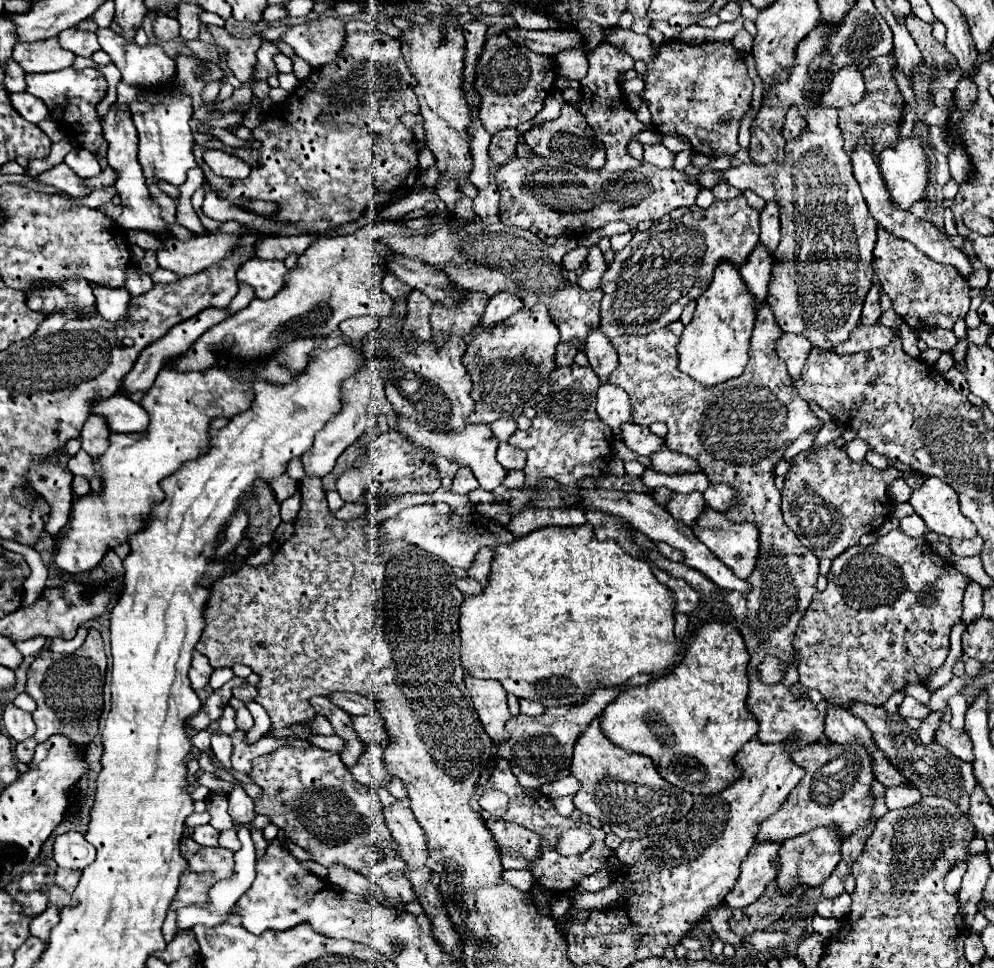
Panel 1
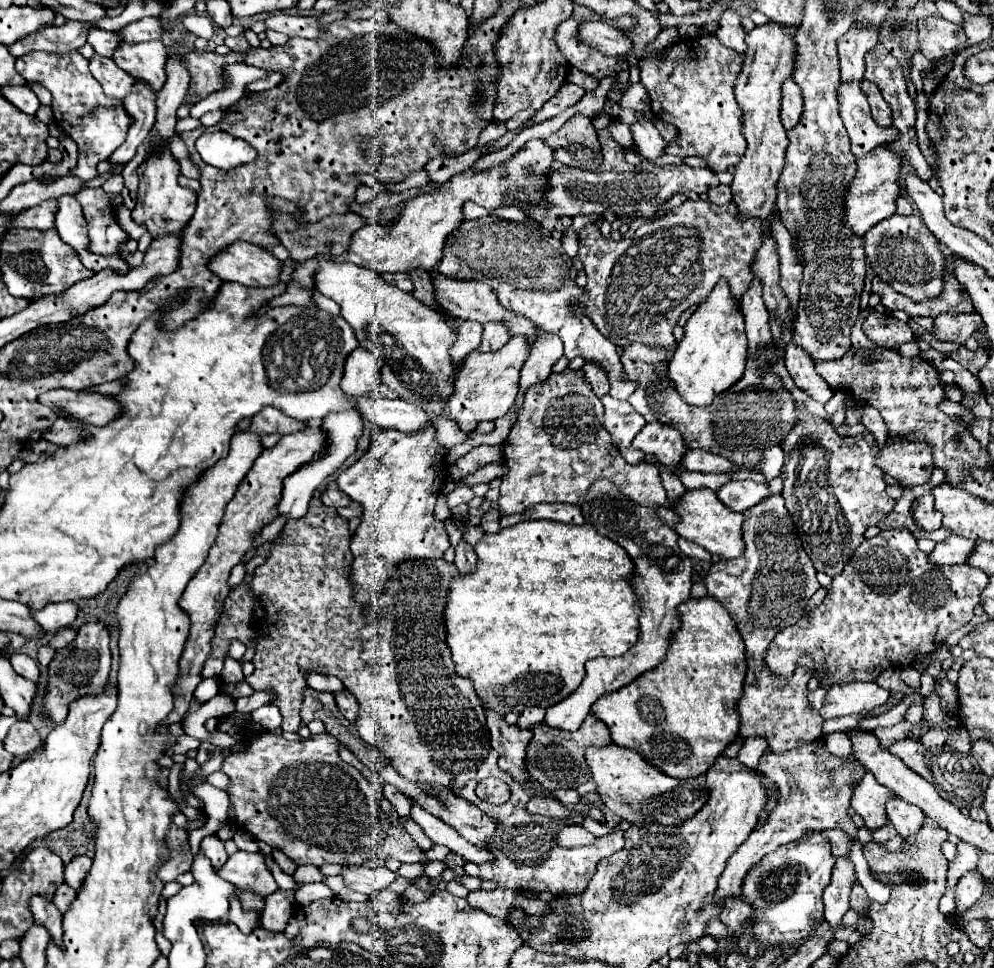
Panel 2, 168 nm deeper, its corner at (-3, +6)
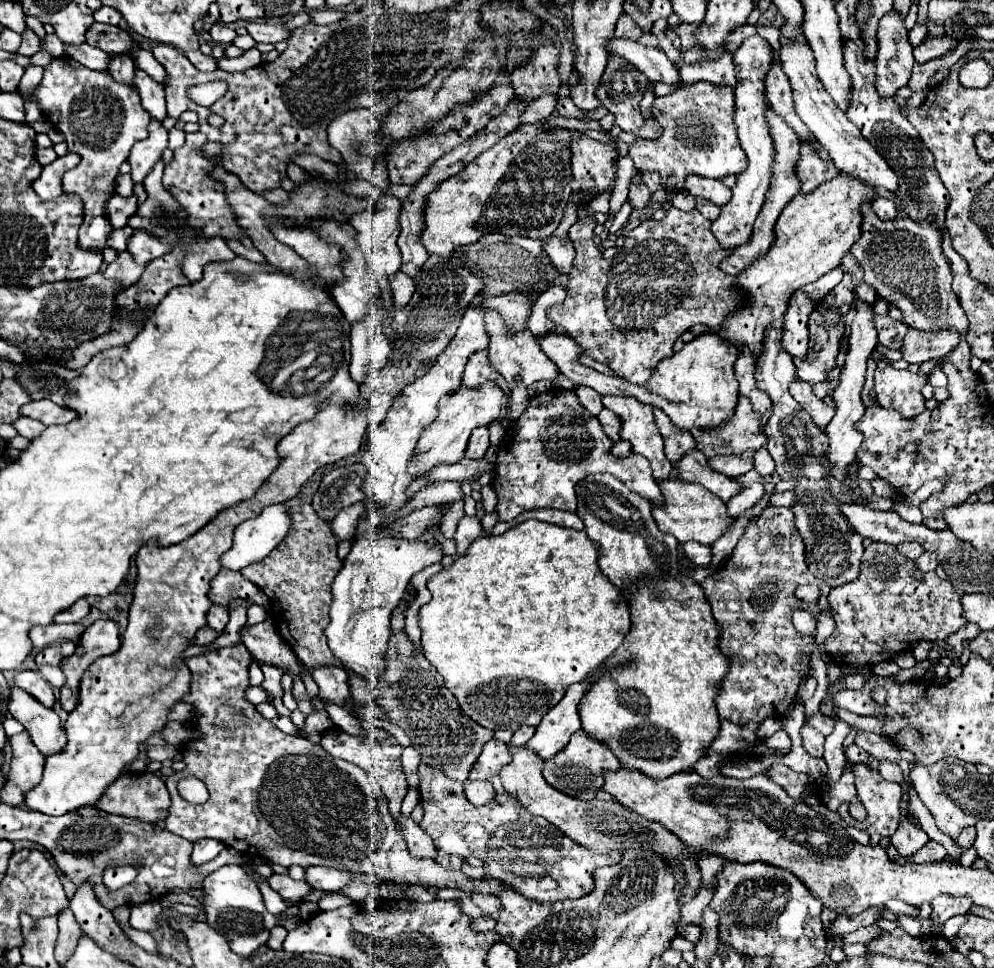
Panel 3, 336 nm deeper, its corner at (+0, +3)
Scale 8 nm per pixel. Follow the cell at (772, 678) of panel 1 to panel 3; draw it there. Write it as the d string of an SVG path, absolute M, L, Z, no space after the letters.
M873 541L863 553L857 581L831 589L827 597L837 627L823 641L823 647L833 663L861 669L889 661L923 639L943 641L967 625L961 607L963 595L949 581L939 579L937 573L919 571L895 545Z

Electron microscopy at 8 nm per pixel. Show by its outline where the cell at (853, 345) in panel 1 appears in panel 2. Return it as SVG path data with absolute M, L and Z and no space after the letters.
M868 314L864 320L864 332L868 338L878 342L884 348L894 348L902 342L912 342L914 334L908 326L908 322L896 320L888 314Z

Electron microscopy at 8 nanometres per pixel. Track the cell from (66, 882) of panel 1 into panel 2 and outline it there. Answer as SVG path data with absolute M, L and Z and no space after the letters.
M60 884L60 888L56 890L56 894L54 894L54 906L62 912L62 914L66 914L66 910L68 910L68 906L72 904L72 900L76 898L76 892L68 886L68 884Z

